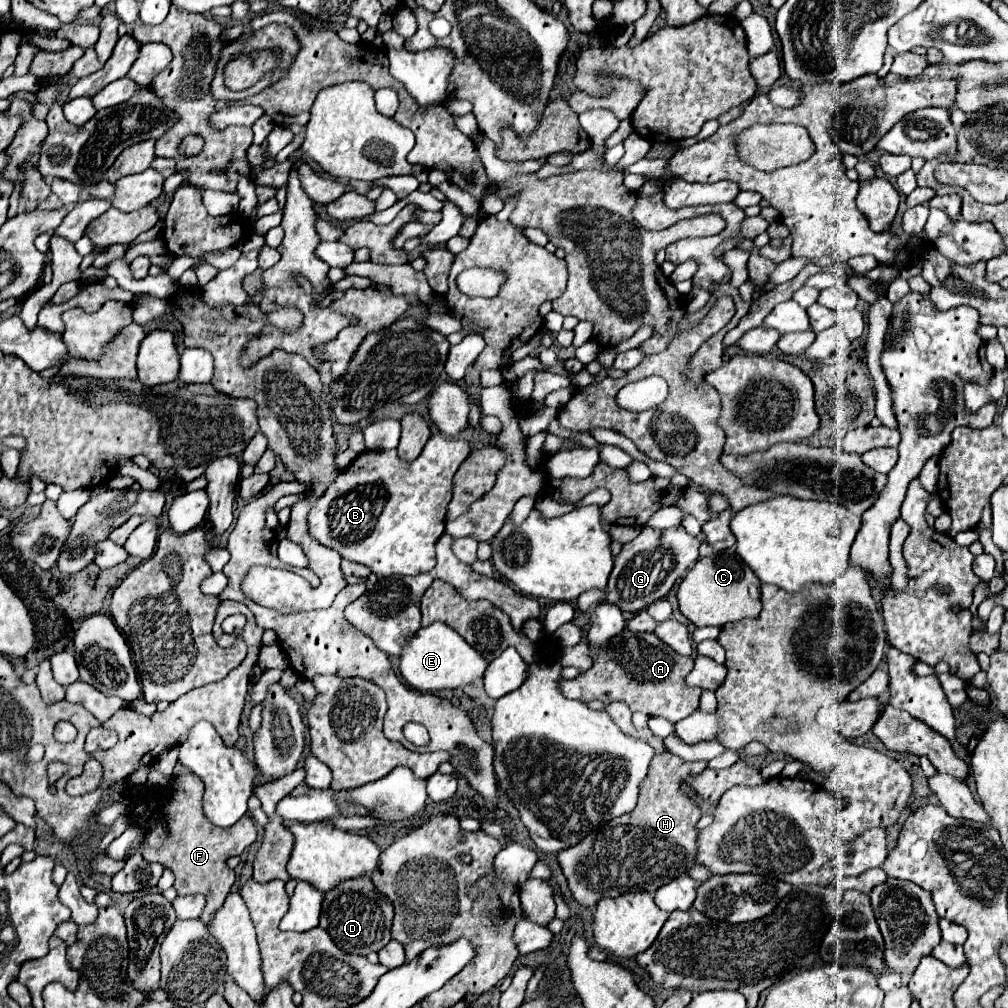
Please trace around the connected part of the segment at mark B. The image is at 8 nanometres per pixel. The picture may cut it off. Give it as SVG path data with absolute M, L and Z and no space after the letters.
M432 435L412 463L398 459L396 449L360 453L310 511L308 527L312 535L316 535L316 539L326 547L336 549L344 559L366 565L376 577L420 575L430 571L436 565L434 545L444 533L446 505L452 499L452 475L471 451L469 442L454 437L451 439Z

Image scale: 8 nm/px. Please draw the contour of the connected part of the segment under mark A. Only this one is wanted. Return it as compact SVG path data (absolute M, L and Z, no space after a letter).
M624 629L620 635L610 639L608 647L600 653L590 653L594 665L578 675L576 679L562 681L562 691L570 699L580 701L626 701L632 711L640 711L646 715L658 715L668 719L670 723L678 723L686 719L700 705L700 687L688 687L686 675L692 669L692 659L676 653L654 633L634 633Z

